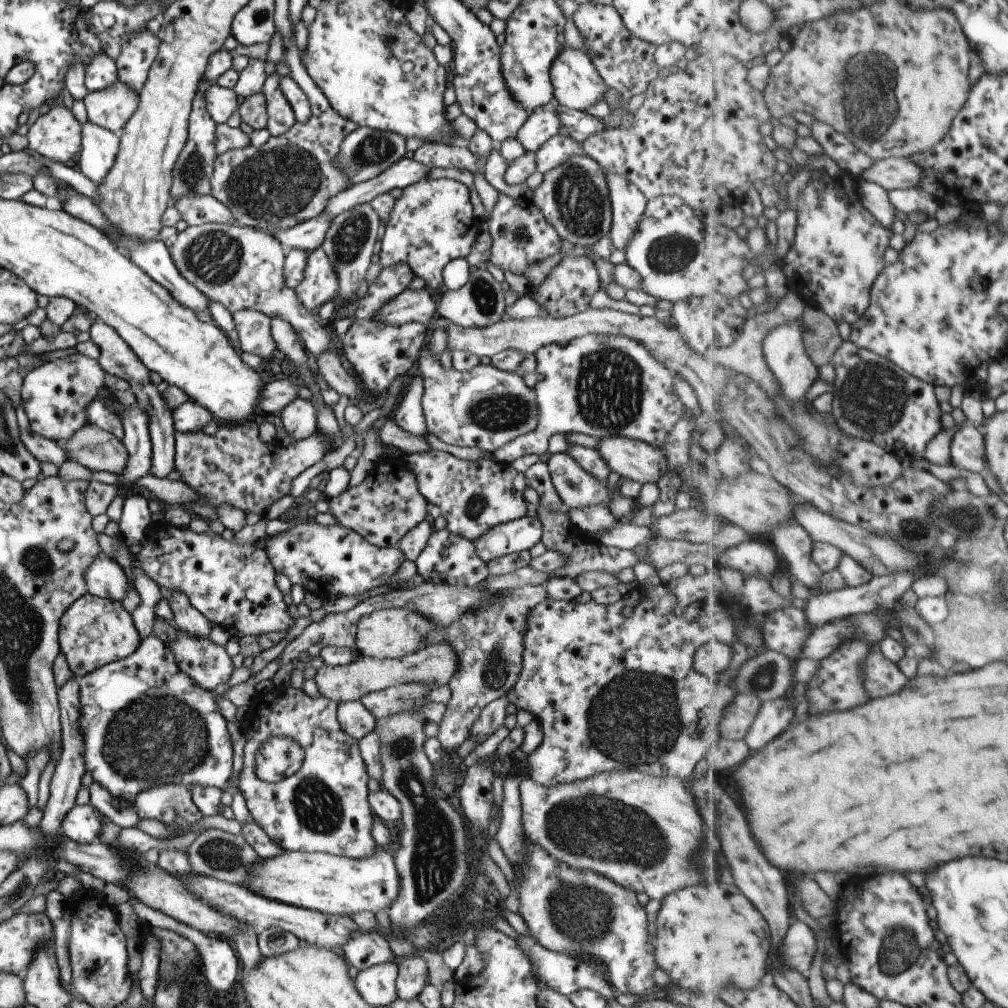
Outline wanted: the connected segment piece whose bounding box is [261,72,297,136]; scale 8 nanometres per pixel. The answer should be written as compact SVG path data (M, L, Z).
M274 72L266 77L261 93L266 97L267 129L271 136L280 136L288 132L297 120L294 110L280 90L280 75Z

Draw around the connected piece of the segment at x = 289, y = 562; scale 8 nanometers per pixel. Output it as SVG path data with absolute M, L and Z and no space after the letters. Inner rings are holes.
M307 521L291 527L282 534L271 536L261 544L275 572L284 574L291 584L298 584L304 591L311 592L321 599L354 596L359 603L370 601L370 590L382 588L405 559L398 546L374 546L357 532L344 528L340 523L334 526L320 526L316 521Z

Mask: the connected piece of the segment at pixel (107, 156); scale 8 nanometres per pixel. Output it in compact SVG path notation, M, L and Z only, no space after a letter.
M87 120L81 125L81 148L76 159L77 168L92 182L102 184L114 166L119 148L119 134Z

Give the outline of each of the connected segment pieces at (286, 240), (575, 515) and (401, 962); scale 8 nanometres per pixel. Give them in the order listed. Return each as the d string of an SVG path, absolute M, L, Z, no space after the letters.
M322 212L316 218L298 226L288 227L288 230L278 230L274 238L277 238L286 250L298 248L298 250L309 252L322 246L330 224L332 224L332 216Z
M594 504L588 508L566 508L565 511L574 526L590 531L590 534L612 530L619 522L618 518L614 518L610 509L602 504Z
M418 954L404 956L397 960L398 978L396 990L402 1000L414 1000L418 998L421 990L427 985L428 970L424 957Z

